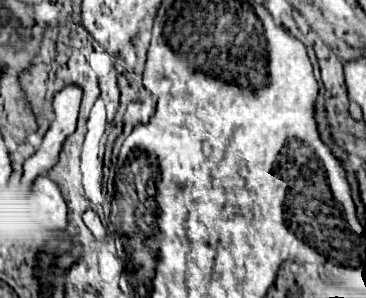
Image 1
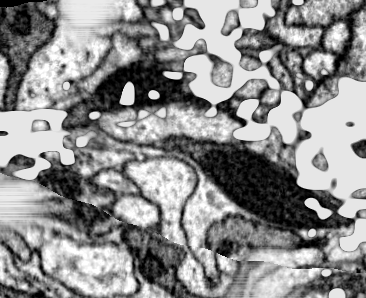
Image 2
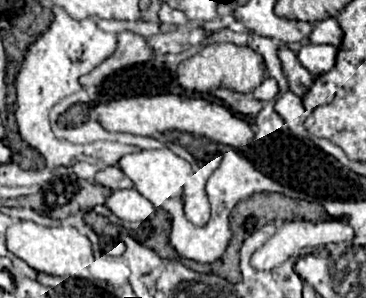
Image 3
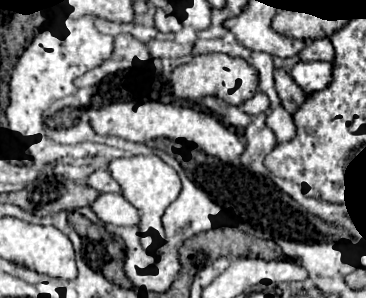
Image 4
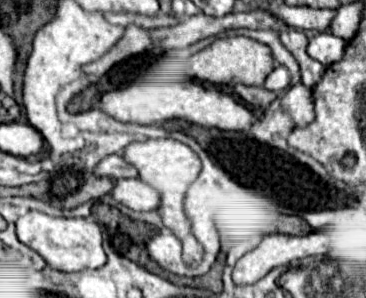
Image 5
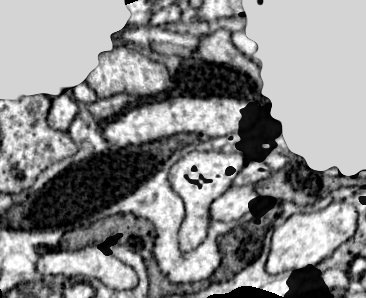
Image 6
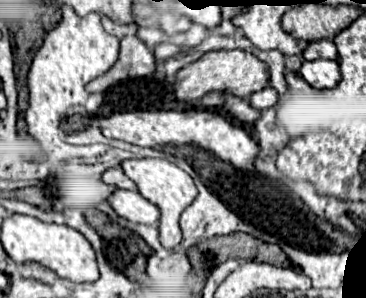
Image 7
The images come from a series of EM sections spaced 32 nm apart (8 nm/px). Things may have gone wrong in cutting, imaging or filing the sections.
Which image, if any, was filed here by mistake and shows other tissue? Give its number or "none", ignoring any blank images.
1

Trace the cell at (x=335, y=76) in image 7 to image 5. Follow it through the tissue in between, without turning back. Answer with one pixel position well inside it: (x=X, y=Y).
(x=324, y=48)

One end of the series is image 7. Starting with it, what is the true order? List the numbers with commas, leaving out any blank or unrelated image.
7, 4, 3, 6, 2, 5

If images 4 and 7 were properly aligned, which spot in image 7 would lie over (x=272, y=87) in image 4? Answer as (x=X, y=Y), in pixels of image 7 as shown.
(x=281, y=83)

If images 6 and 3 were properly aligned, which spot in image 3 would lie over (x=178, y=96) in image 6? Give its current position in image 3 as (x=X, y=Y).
(x=170, y=94)

